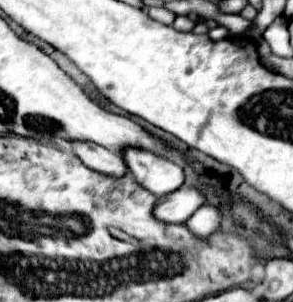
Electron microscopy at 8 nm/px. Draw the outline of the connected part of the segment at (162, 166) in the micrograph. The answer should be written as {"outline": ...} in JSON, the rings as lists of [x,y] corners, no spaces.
{"outline":[[[128,148],[124,152],[124,160],[132,176],[154,196],[176,192],[184,184],[184,170],[170,158],[138,148]]]}

